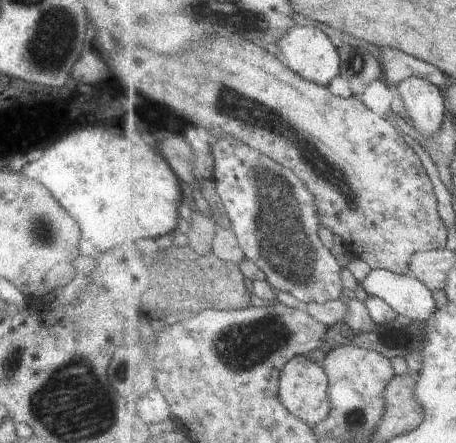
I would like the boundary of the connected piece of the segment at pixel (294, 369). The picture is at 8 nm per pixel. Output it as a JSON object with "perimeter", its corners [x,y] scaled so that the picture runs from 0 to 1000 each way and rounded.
{"perimeter":[[[667,806],[640,810],[623,828],[612,883],[627,921],[684,964],[706,955],[726,937],[721,853],[717,840],[695,817],[682,817]]]}

